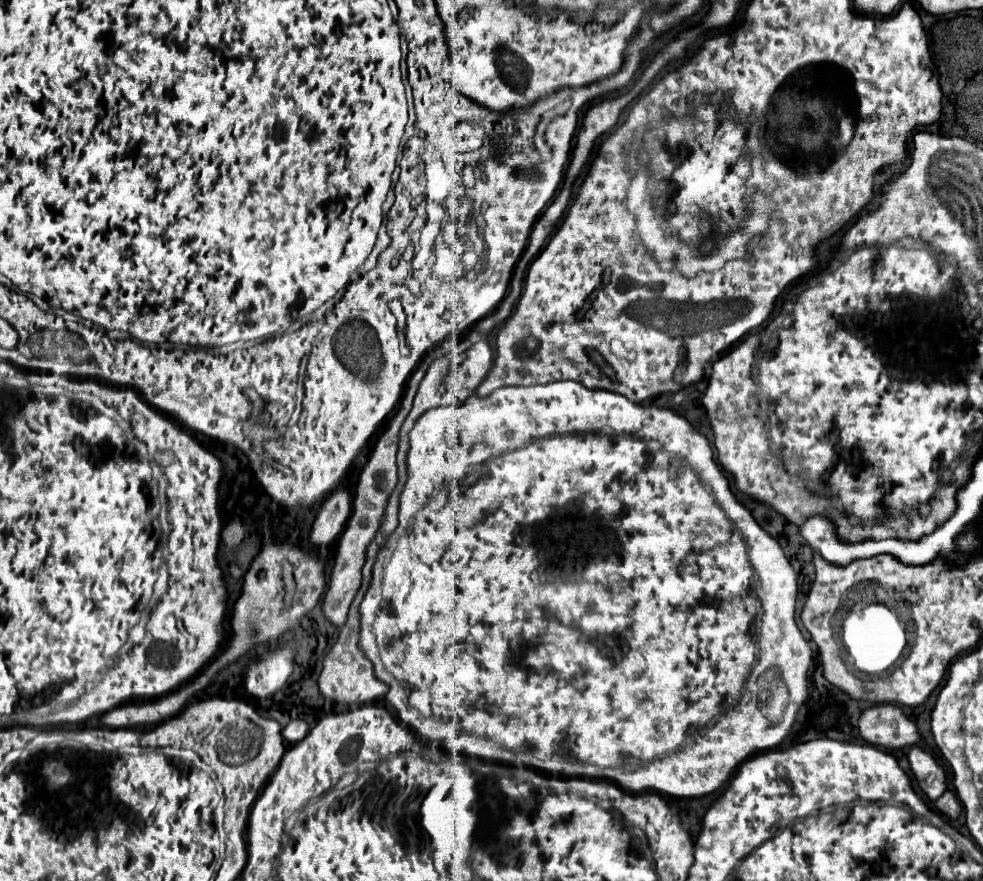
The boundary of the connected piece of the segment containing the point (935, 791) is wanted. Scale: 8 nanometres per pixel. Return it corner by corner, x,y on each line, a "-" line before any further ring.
911,747
907,751
907,761
915,775
919,789
923,791
923,795
929,801
935,801
937,797
941,797
947,791
945,771
937,765
933,755
925,753
921,747

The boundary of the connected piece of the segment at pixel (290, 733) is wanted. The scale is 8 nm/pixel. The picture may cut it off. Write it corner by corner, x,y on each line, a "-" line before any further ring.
295,719
295,721
291,721
281,733
283,733
283,739
285,739
287,743
297,743
297,741
301,741
301,739
307,735
307,731
309,731
307,723
301,721
301,719

